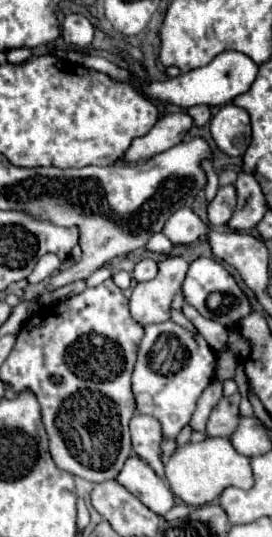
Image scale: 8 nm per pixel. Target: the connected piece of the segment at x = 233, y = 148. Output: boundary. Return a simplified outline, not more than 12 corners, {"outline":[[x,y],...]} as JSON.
{"outline":[[227,103],[211,118],[211,136],[229,157],[251,141],[249,113]]}

